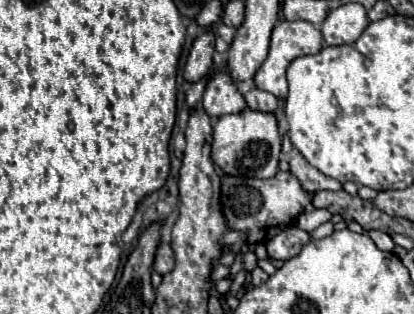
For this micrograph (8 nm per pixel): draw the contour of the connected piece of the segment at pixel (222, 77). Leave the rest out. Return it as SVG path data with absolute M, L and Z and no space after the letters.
M213 71L205 83L205 93L201 107L209 117L221 117L227 113L237 113L245 109L245 99L239 93L237 83L227 71Z

